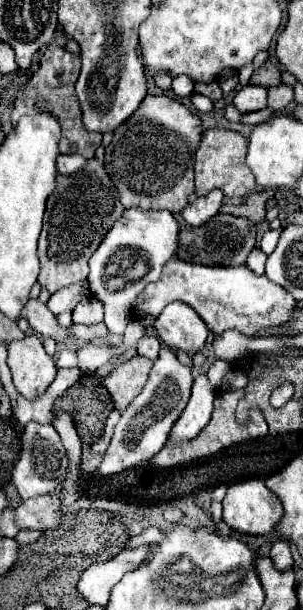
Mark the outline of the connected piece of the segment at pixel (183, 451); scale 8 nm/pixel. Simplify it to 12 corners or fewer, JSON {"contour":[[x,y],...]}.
{"contour":[[245,389],[219,391],[213,417],[193,441],[167,445],[151,459],[173,467],[267,435],[257,407],[245,425],[235,407]]}

